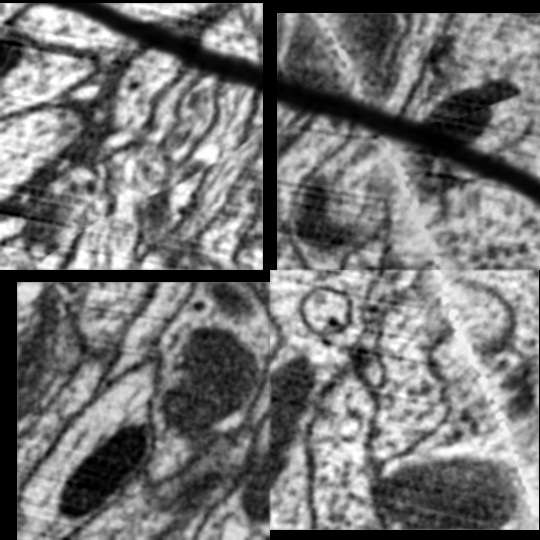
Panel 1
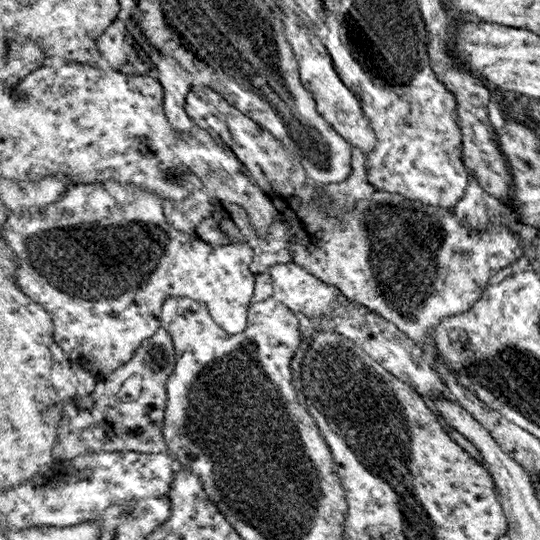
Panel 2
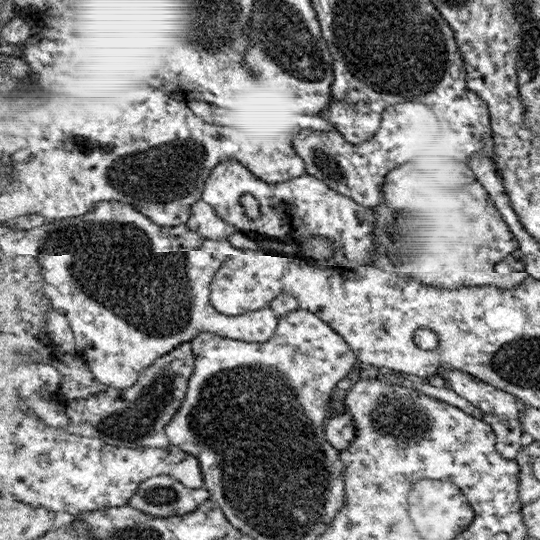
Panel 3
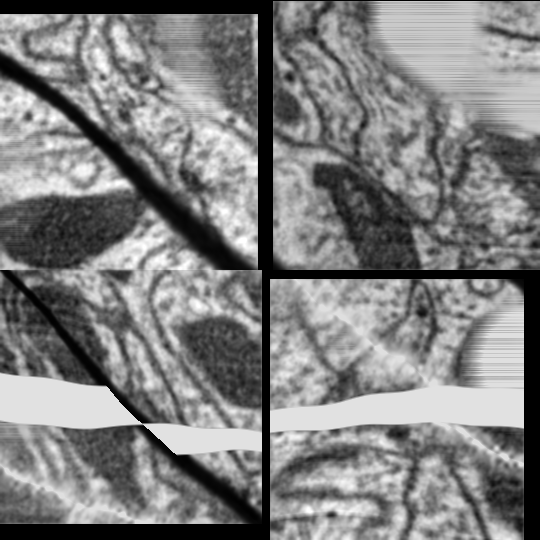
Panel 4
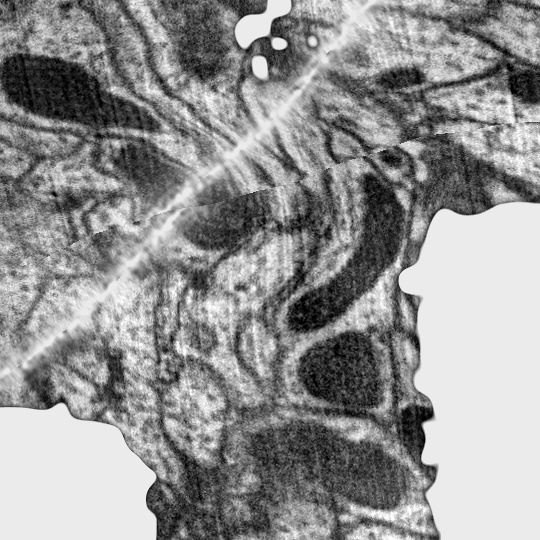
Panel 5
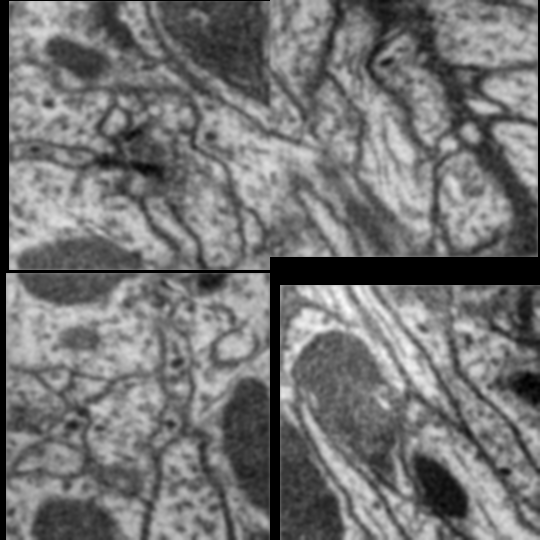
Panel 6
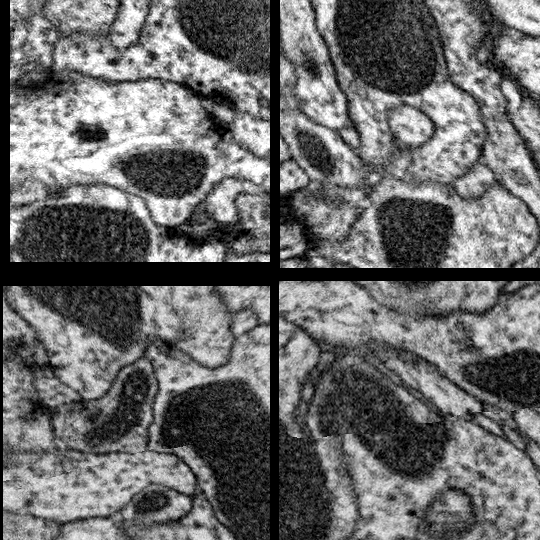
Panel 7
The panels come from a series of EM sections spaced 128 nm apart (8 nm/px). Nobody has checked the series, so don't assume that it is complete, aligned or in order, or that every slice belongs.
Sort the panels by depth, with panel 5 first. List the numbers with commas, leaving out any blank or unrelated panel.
5, 1, 6, 4, 2, 7, 3

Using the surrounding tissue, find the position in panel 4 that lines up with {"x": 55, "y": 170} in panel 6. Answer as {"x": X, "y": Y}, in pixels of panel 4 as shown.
{"x": 57, "y": 161}

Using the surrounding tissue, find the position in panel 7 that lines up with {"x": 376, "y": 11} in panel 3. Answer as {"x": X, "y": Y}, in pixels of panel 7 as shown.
{"x": 376, "y": 9}

